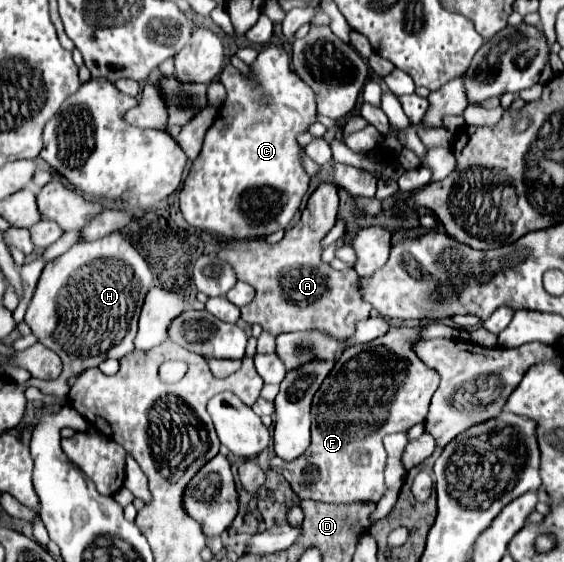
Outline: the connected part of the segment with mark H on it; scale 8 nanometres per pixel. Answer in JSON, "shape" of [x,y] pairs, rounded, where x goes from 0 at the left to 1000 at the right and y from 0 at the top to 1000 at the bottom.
{"shape":[[[211,411],[161,432],[137,432],[98,464],[87,464],[51,536],[44,571],[69,610],[108,635],[112,664],[105,681],[101,674],[55,674],[48,685],[62,685],[76,703],[115,710],[119,692],[108,692],[108,681],[122,681],[126,671],[172,653],[193,635],[215,639],[232,628],[243,568],[268,507],[264,472]]]}

